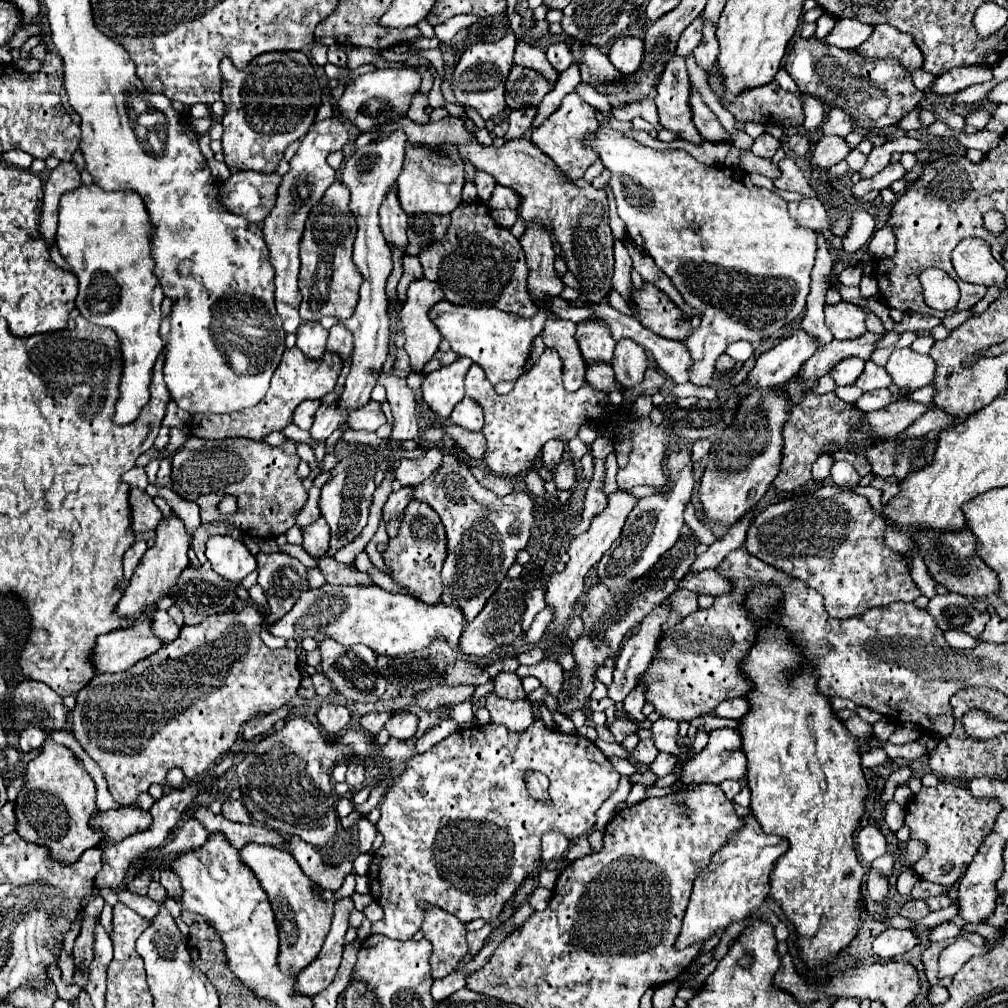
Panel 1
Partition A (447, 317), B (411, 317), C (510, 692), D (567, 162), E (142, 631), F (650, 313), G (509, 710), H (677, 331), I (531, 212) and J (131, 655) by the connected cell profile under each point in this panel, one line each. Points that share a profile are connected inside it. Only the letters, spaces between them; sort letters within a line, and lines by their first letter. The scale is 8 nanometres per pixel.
A
B
C
D
E J
F H
G
I

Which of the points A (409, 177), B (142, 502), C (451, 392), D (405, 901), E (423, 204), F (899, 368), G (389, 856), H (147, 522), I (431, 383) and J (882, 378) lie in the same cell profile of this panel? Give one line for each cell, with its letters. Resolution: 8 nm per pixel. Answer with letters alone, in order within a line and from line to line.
A E
B H
C I
D G
F
J

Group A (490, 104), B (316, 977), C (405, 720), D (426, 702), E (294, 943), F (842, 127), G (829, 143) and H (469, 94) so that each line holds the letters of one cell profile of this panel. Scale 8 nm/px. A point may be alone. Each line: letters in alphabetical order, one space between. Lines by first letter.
A H
B
C
D
E
F
G

